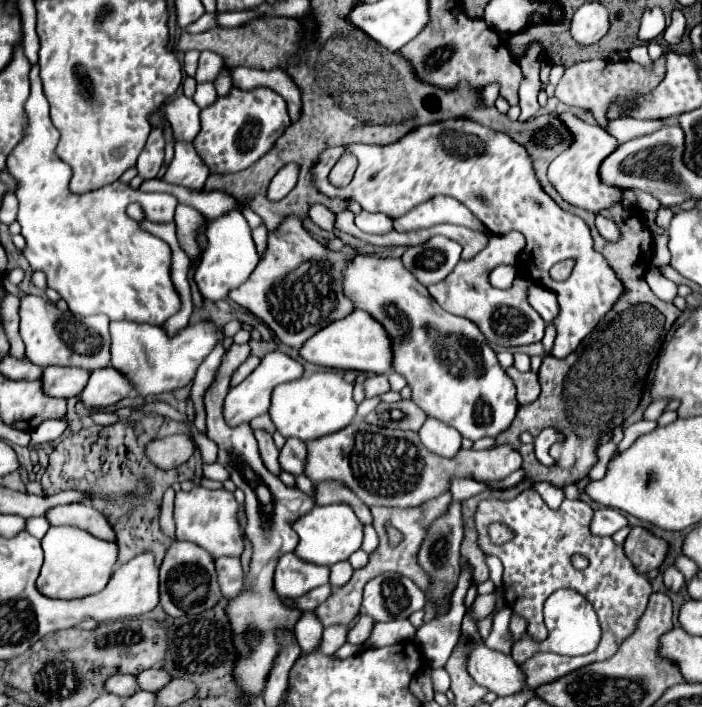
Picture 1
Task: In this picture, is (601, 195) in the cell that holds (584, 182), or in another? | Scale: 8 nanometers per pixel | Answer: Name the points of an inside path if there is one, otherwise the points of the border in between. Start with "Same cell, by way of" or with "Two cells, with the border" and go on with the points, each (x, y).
Same cell, by way of (592, 187)

